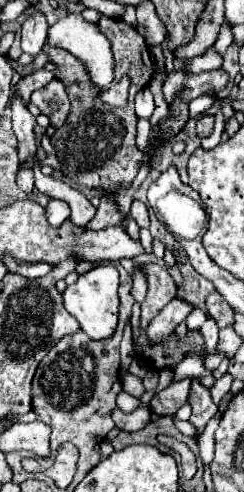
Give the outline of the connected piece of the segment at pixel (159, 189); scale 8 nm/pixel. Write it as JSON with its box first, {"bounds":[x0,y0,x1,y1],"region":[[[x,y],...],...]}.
{"bounds":[148,166,200,208],"region":[[[174,166],[168,168],[166,172],[162,172],[162,176],[156,182],[150,184],[150,188],[148,188],[148,204],[154,208],[156,200],[160,196],[164,196],[168,190],[178,190],[180,194],[186,194],[186,196],[190,196],[190,198],[194,198],[194,200],[200,202],[198,192],[194,192],[190,186],[182,184],[182,180],[180,180],[180,176],[178,176],[178,172],[176,172]]]}

